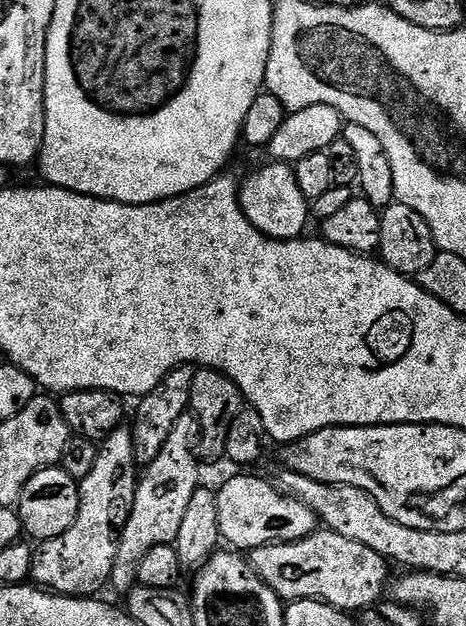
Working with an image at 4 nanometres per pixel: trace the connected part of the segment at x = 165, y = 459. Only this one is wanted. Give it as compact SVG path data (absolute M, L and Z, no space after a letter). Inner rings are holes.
M186 411L179 419L179 423L175 423L175 428L171 430L171 436L168 437L167 443L163 443L163 451L159 451L159 455L155 455L155 459L150 465L144 466L137 482L135 503L131 507L129 518L123 527L121 538L117 544L115 567L111 567L109 585L115 592L127 595L132 591L134 585L137 584L139 563L143 563L143 559L147 556L147 551L151 551L151 547L171 545L176 542L179 527L183 524L183 515L187 512L187 507L191 503L191 495L195 495L195 491L202 484L201 468L203 468L203 465L199 460L198 450L195 448L200 446L200 443L201 428L199 427L199 419L191 411Z

